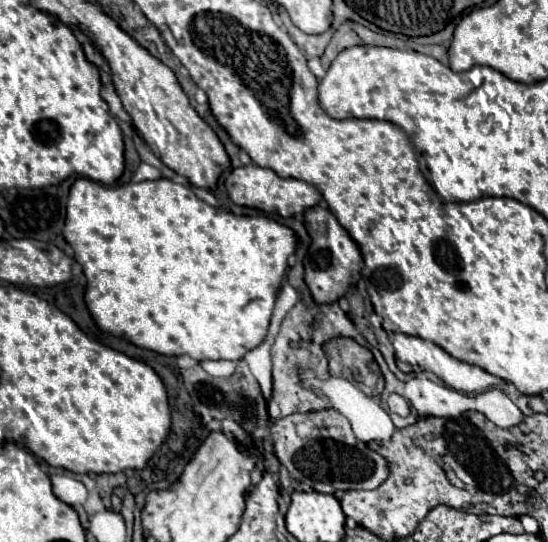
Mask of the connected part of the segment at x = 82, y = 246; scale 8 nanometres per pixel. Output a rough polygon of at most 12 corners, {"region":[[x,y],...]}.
{"region":[[77,178],[95,323],[161,355],[263,343],[299,239],[171,179]]}

